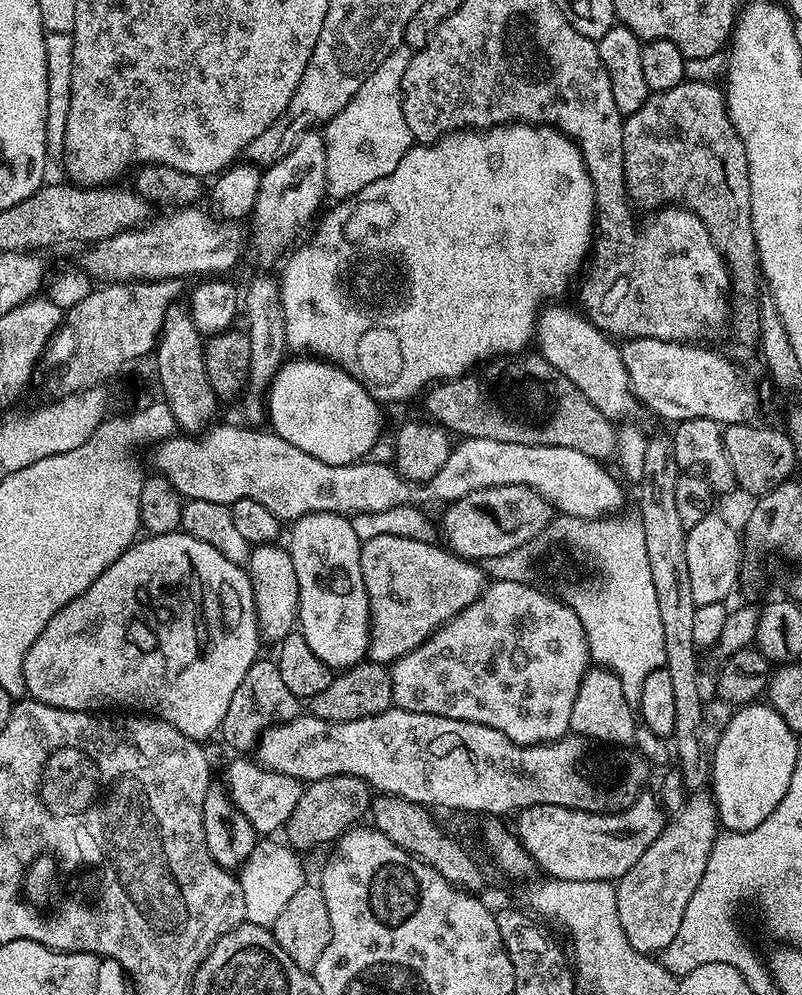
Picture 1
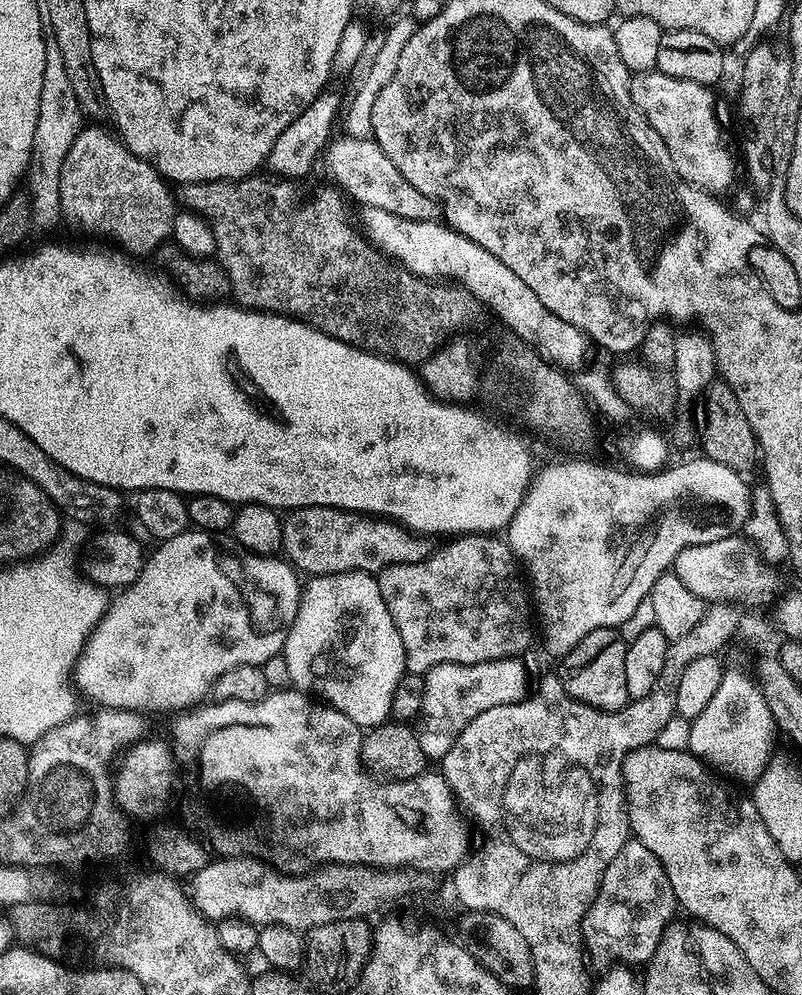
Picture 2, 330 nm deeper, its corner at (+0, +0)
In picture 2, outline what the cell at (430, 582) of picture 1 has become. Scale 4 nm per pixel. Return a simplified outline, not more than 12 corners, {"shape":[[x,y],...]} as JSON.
{"shape":[[499,535],[378,574],[404,667],[523,657],[534,608]]}

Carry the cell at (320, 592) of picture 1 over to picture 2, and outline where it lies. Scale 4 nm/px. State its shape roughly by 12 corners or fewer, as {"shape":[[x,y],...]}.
{"shape":[[371,572],[311,577],[293,689],[361,730],[391,717],[402,638]]}

